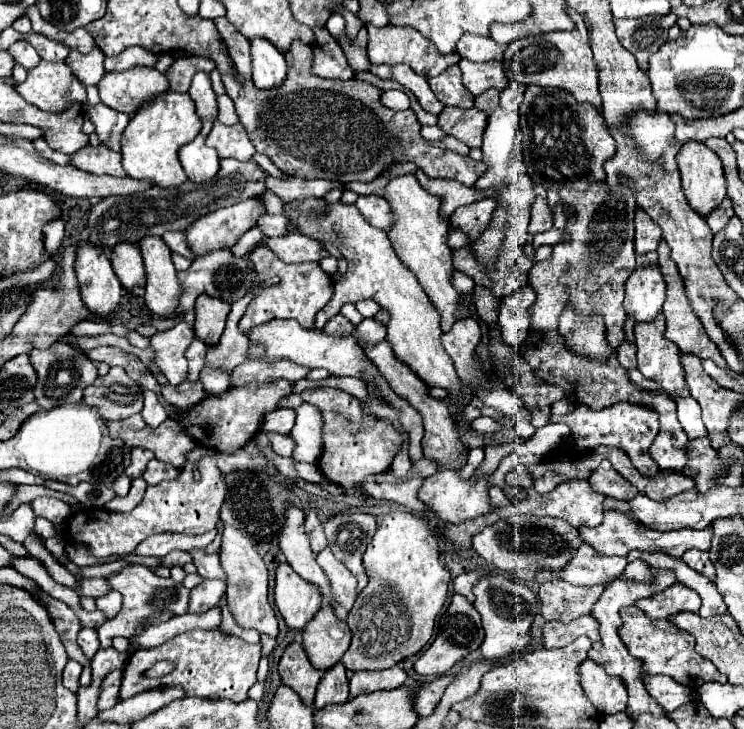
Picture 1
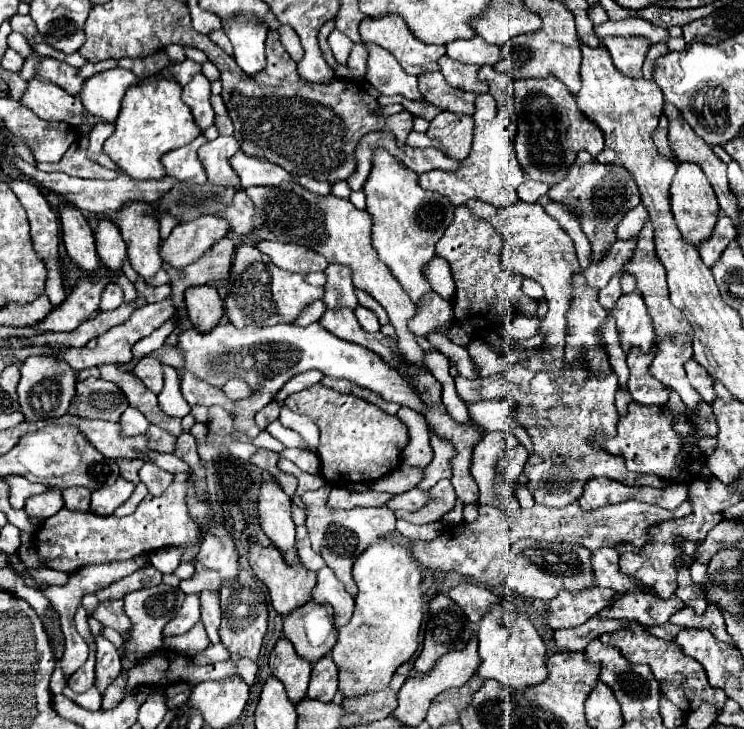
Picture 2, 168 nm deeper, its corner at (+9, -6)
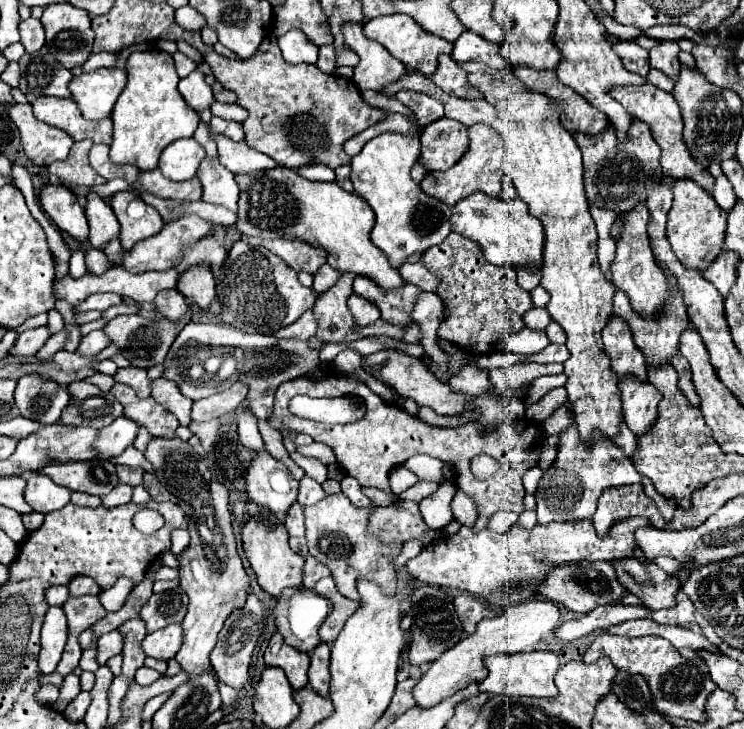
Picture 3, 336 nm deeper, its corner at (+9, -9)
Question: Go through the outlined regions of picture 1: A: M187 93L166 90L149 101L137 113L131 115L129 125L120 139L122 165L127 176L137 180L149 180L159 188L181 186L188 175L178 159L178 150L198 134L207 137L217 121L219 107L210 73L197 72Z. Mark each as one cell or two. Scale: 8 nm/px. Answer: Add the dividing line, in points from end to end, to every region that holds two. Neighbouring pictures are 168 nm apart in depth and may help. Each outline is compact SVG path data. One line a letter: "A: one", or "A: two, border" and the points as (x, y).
A: two, border (186, 93), (191, 97), (195, 112), (200, 118), (202, 125), (200, 133)

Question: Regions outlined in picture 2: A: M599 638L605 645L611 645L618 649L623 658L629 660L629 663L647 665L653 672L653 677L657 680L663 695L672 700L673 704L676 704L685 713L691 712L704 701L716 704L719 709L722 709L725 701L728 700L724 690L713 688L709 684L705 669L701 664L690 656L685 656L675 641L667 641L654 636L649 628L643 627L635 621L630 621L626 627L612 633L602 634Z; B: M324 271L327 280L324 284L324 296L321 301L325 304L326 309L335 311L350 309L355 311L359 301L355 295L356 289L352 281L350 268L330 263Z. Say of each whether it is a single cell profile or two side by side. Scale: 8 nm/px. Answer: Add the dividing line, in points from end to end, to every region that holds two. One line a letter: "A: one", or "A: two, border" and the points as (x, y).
A: one
B: one

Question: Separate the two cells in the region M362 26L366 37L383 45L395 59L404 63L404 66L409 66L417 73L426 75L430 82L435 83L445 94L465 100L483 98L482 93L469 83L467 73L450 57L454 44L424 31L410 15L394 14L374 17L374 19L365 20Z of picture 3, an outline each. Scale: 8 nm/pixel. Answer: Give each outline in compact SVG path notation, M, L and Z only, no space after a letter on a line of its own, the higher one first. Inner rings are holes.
M394 14L374 17L374 19L365 20L362 26L366 37L383 45L395 59L404 63L404 66L409 66L410 69L427 77L437 70L438 58L441 54L450 54L454 49L453 43L424 31L410 15Z
M441 54L438 58L437 70L428 79L441 88L445 94L458 97L458 99L483 98L482 93L469 83L467 73L450 57L450 54Z

